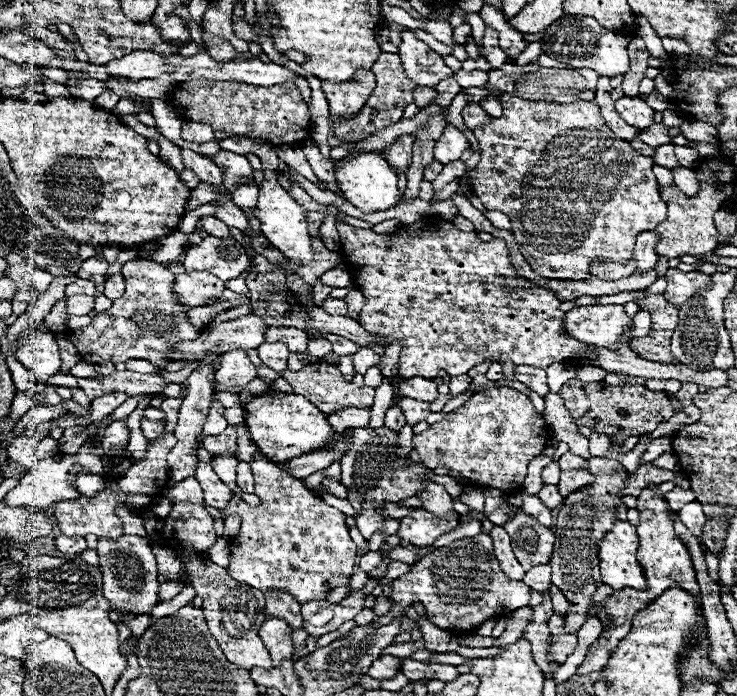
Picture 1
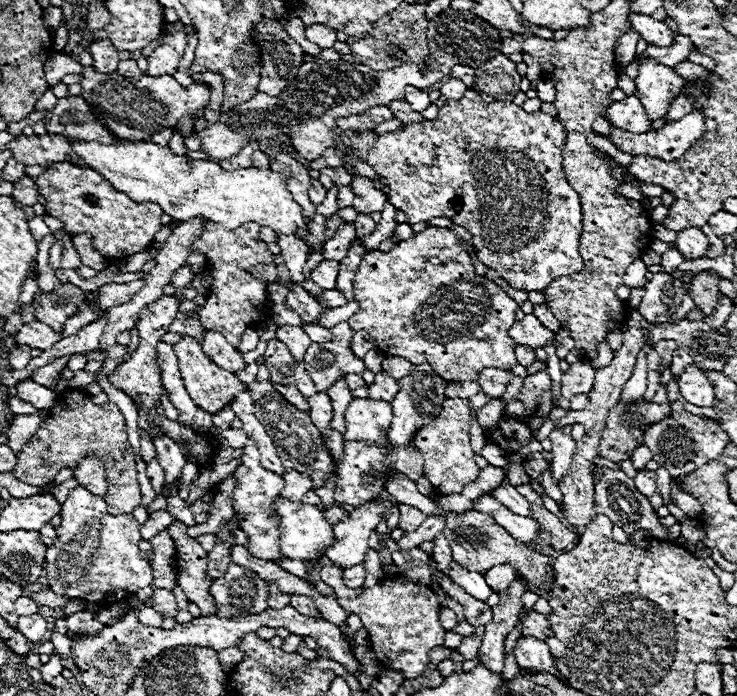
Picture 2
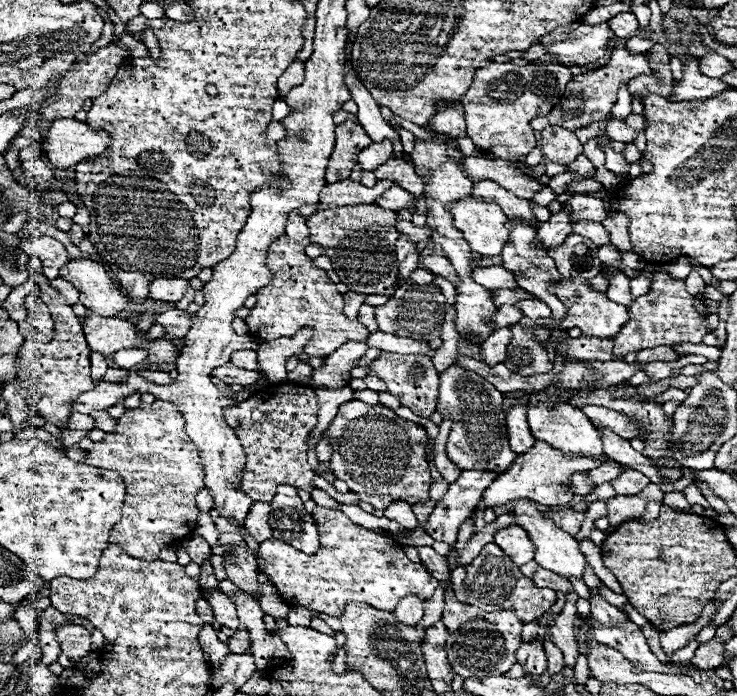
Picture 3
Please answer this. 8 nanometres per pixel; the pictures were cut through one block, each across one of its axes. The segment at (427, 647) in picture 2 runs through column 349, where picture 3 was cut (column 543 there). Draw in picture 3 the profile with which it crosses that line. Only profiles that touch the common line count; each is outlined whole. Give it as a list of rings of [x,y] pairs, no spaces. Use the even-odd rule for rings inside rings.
[[[488,542],[482,548],[482,552],[470,562],[464,582],[466,582],[468,604],[482,608],[482,610],[516,610],[516,614],[522,618],[522,622],[530,622],[530,620],[542,616],[556,602],[554,590],[534,586],[534,582],[530,578],[526,578],[520,572],[520,568],[494,542]]]

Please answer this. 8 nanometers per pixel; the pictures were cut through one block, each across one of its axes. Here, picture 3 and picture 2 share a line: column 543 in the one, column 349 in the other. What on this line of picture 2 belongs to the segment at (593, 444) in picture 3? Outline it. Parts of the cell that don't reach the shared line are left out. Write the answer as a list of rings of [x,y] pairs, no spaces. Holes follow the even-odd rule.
[[[354,398],[346,408],[344,440],[368,442],[372,446],[388,444],[388,428],[392,422],[392,406],[384,400]]]

